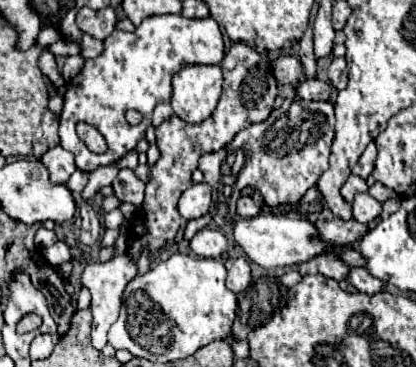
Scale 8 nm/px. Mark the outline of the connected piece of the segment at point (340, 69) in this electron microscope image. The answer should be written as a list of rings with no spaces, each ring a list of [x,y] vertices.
[[[334,57],[334,61],[328,67],[328,77],[330,77],[330,83],[338,91],[348,85],[348,73],[346,73],[346,59],[344,57]]]

